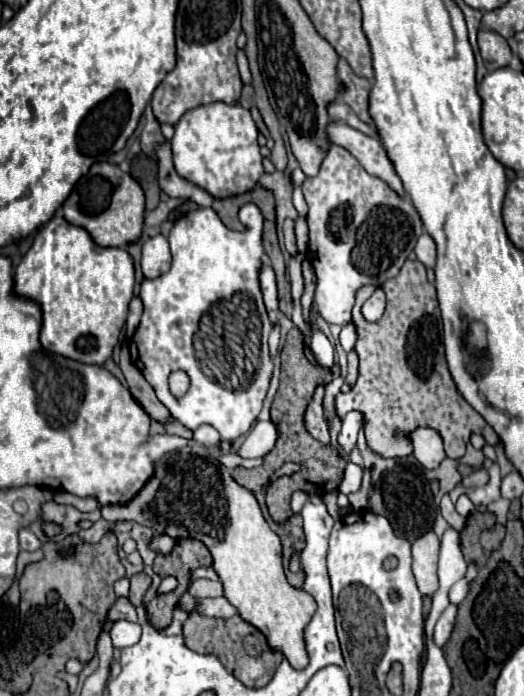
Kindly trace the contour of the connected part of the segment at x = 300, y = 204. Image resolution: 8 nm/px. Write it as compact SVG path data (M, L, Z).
M298 186L294 189L292 194L292 203L297 210L299 216L307 215L308 206L305 202L301 186Z

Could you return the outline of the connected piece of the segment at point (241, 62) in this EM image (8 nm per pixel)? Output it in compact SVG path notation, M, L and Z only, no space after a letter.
M243 50L237 51L236 60L242 82L244 84L250 84L252 81L252 75L250 72L248 59Z

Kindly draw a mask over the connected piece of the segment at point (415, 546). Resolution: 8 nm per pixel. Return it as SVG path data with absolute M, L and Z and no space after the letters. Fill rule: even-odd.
M428 531L416 543L412 543L412 557L414 557L414 577L422 595L432 597L438 589L438 547L440 541L434 531Z

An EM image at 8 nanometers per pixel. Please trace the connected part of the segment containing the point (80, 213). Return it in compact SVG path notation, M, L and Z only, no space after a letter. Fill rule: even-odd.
M100 161L74 185L68 199L62 203L64 219L68 223L86 229L100 247L128 247L142 235L144 225L144 191L142 187L124 173L118 165Z

